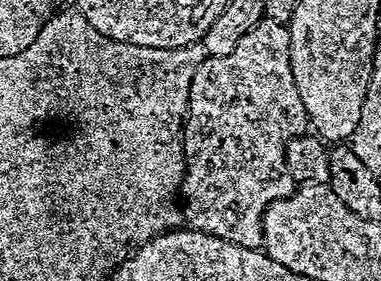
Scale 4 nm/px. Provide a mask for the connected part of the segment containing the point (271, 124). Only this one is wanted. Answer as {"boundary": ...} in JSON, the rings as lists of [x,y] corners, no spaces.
{"boundary":[[[264,22],[258,24],[241,42],[237,42],[237,50],[225,58],[207,58],[200,63],[193,74],[193,82],[189,86],[189,102],[187,114],[183,121],[183,184],[179,188],[181,197],[181,211],[186,227],[204,232],[210,236],[221,238],[238,248],[258,249],[263,242],[263,215],[265,210],[275,200],[284,200],[286,196],[295,191],[297,185],[294,178],[287,172],[287,143],[296,136],[302,136],[308,131],[309,121],[307,111],[301,102],[301,94],[297,90],[297,82],[293,78],[293,66],[291,65],[291,51],[289,50],[289,38],[291,37],[288,25],[272,24]]]}

